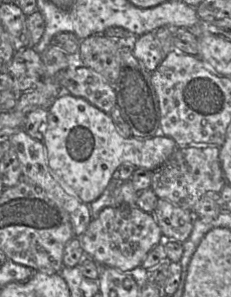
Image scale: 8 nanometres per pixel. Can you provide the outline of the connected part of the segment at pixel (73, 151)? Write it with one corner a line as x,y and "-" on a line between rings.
69,93
59,95
50,105
42,135
50,169
63,179
66,189
88,205
102,195
121,164
131,163
136,168
153,172
169,160
178,148
176,142
165,135
149,139
122,137
110,114

